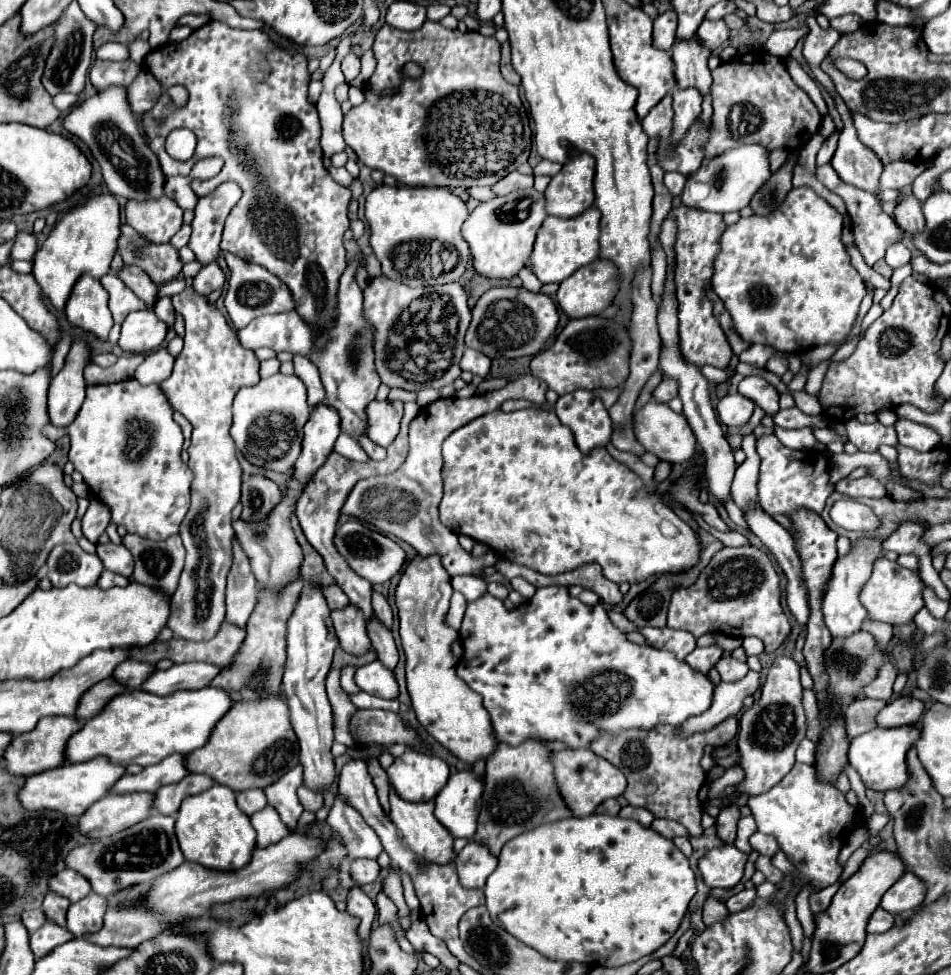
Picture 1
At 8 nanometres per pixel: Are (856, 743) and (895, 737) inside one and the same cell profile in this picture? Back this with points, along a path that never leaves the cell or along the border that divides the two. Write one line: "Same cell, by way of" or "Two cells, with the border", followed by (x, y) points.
Same cell, by way of (875, 744)

